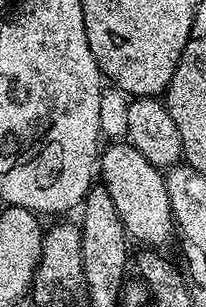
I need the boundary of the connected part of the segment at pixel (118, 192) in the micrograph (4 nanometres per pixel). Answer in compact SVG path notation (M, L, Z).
M112 141L101 150L98 156L98 179L110 197L114 200L114 209L118 209L118 217L122 217L122 225L128 230L129 236L136 239L148 249L164 249L164 246L172 239L174 235L174 220L172 210L170 209L170 197L164 184L164 175L161 168L150 165L138 149L134 149L131 143L127 141Z

